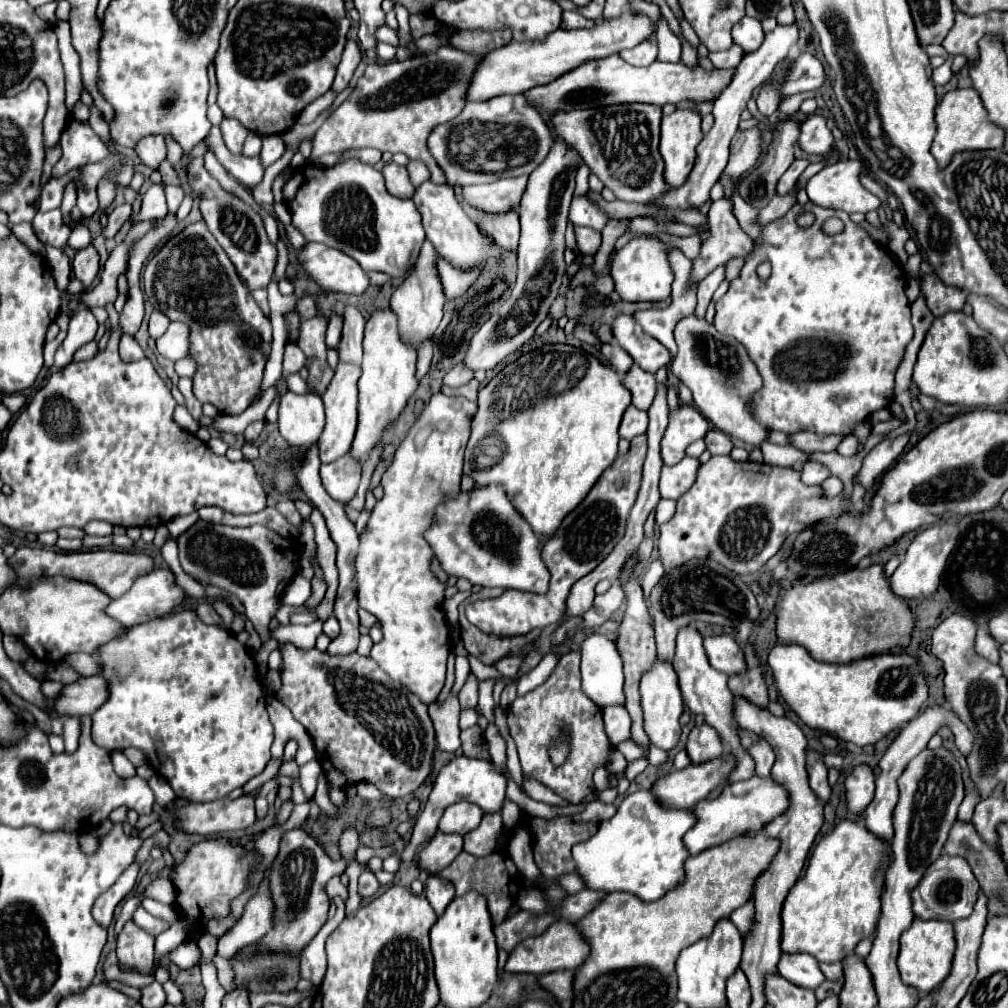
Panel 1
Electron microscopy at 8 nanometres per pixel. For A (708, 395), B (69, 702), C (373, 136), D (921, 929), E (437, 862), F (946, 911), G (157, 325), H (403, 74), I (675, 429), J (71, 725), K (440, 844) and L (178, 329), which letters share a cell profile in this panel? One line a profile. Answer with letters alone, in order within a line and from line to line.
A
B
C H
D
E K
F
G
I
J
L

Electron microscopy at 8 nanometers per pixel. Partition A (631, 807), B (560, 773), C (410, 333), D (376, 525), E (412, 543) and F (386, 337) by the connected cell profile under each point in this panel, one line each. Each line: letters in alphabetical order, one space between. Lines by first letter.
A
B
C
D E
F

